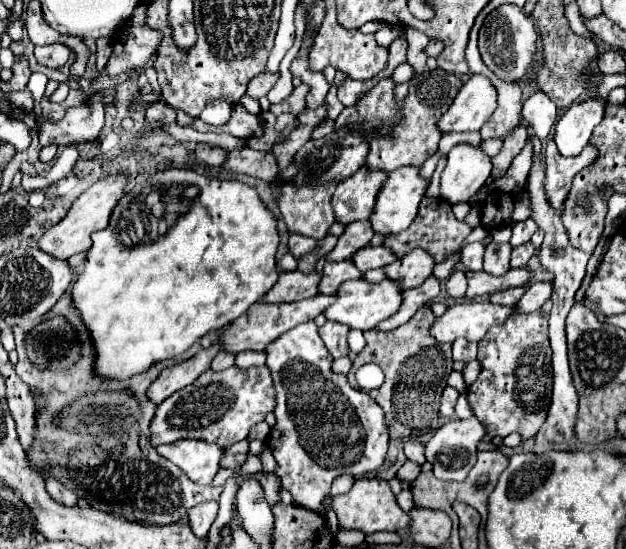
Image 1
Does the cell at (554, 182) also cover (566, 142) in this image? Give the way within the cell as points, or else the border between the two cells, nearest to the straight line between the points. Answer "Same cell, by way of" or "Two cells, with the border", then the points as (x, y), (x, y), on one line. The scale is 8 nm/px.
Two cells, with the border (551, 136), (552, 139), (555, 141), (559, 154), (564, 157), (573, 157), (577, 154), (580, 154), (583, 151), (583, 148), (586, 148), (590, 143)

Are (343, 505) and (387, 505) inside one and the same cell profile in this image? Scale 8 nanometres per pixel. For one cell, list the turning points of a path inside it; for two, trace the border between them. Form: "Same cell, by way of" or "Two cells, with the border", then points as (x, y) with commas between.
Same cell, by way of (366, 511)

